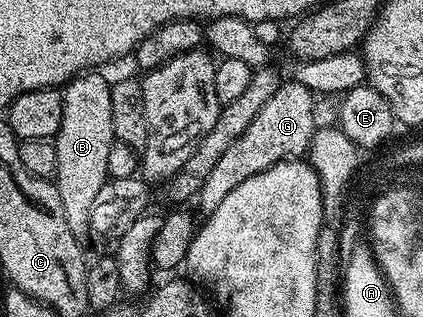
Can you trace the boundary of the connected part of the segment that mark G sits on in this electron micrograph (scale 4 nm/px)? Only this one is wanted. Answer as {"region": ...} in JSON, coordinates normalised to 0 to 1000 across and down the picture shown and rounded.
{"region":[[[697,256],[664,259],[648,306],[638,306],[638,319],[619,331],[610,369],[591,382],[582,420],[572,420],[572,432],[563,432],[563,445],[553,445],[534,483],[525,483],[515,521],[506,521],[496,558],[487,558],[487,584],[478,584],[468,618],[468,644],[482,672],[515,659],[515,647],[525,647],[525,621],[534,621],[544,596],[572,584],[582,558],[600,558],[600,546],[619,546],[667,502],[688,502],[726,479],[749,404],[738,366],[745,325],[742,293],[723,281],[723,268]]]}

